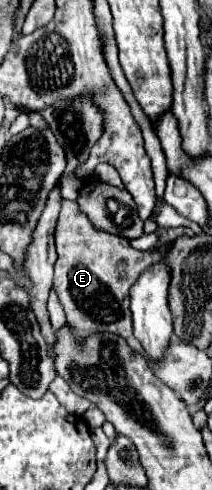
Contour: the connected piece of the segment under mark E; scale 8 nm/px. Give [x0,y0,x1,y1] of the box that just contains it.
[53,201,163,353]

